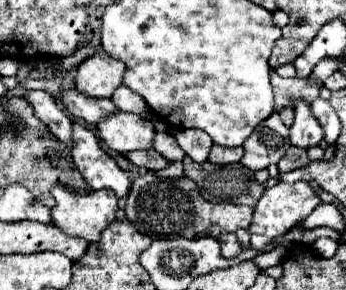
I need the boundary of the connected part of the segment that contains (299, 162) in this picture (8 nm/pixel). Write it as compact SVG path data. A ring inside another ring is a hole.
M289 146L285 156L277 162L279 166L279 172L291 172L295 168L301 168L301 166L307 166L311 160L307 156L307 150L301 150L301 148L295 148L295 146Z

